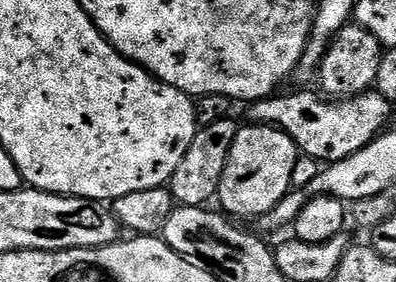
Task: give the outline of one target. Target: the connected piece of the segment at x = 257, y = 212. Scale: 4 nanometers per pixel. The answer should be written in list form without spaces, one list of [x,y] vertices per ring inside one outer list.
[[[243,125],[232,144],[232,152],[220,180],[217,201],[222,202],[221,209],[235,219],[261,219],[290,193],[292,168],[296,168],[299,157],[298,145],[284,131],[277,130],[275,126]]]

